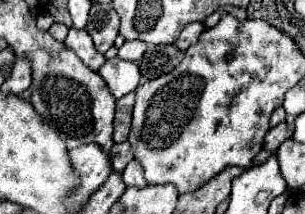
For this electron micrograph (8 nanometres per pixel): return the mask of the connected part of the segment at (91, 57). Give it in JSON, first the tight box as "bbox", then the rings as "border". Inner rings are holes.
{"bbox":[63,27,105,71],"border":[[[71,27],[69,33],[67,33],[67,37],[65,37],[65,41],[63,41],[63,45],[65,45],[67,49],[75,51],[75,53],[79,55],[79,59],[81,59],[87,67],[91,67],[93,71],[99,71],[99,67],[105,63],[105,57],[95,51],[93,41],[91,41],[91,37],[89,37],[89,33],[87,33],[85,29],[77,31],[75,27]]]}

